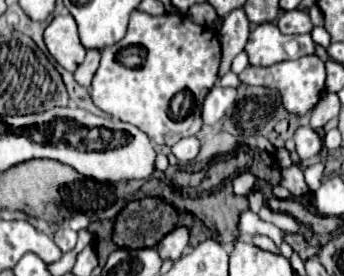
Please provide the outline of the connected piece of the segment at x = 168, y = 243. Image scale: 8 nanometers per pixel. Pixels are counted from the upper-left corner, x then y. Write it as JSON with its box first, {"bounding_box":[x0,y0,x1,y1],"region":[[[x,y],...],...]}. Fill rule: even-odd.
{"bounding_box":[156,226,190,260],"region":[[[178,226],[178,228],[174,228],[174,232],[170,232],[170,236],[164,236],[160,240],[156,250],[160,252],[160,256],[164,260],[170,260],[170,258],[178,260],[188,246],[188,238],[190,238],[188,226]]]}

